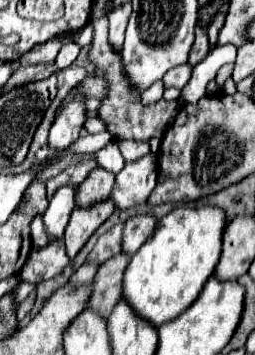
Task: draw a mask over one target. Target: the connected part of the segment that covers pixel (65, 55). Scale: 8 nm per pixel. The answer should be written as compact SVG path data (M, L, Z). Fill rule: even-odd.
M75 41L65 43L65 45L61 47L61 51L59 51L59 55L57 55L55 63L48 67L48 69L45 69L43 72L37 74L31 81L28 82L28 84L46 79L53 73L65 69L67 65L71 65L71 63L77 59L77 53L79 53L79 45L77 45Z

